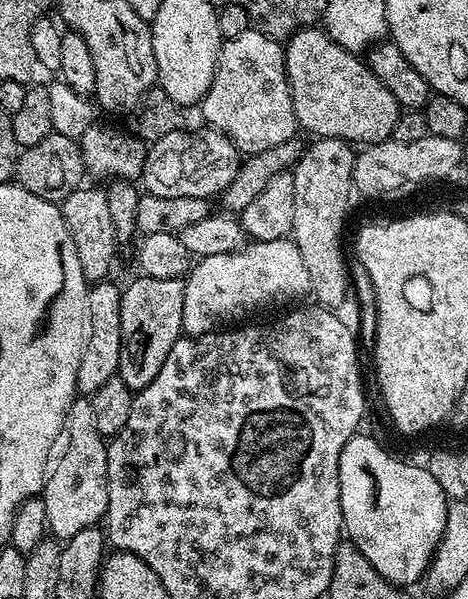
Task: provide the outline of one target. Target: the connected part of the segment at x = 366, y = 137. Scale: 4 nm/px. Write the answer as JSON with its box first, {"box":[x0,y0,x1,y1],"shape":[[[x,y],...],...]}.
{"box":[283,26,401,146],"shape":[[[312,26],[294,32],[286,41],[283,57],[293,98],[295,122],[302,131],[304,128],[305,131],[312,132],[312,137],[337,138],[355,146],[381,144],[384,140],[391,139],[393,126],[397,126],[397,118],[401,114],[397,98],[374,76],[373,70],[356,53],[337,46],[337,42],[333,42],[333,38],[329,38],[322,27]]]}

